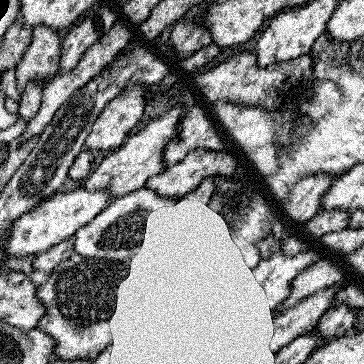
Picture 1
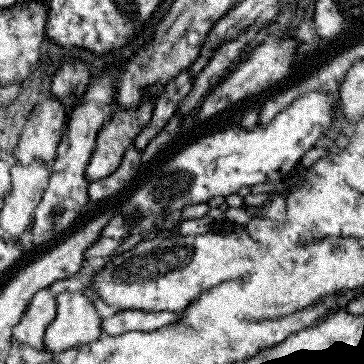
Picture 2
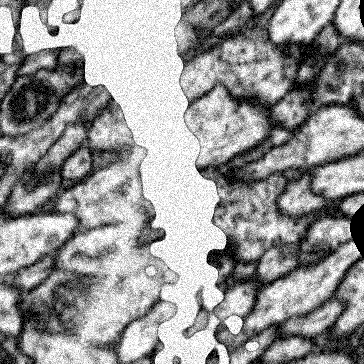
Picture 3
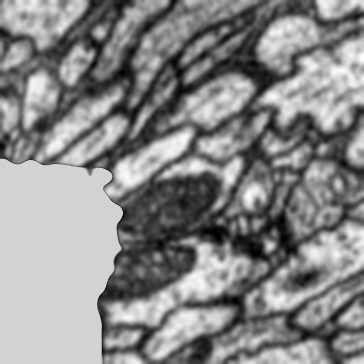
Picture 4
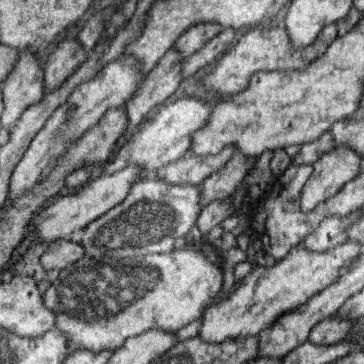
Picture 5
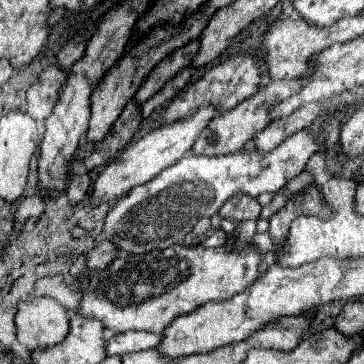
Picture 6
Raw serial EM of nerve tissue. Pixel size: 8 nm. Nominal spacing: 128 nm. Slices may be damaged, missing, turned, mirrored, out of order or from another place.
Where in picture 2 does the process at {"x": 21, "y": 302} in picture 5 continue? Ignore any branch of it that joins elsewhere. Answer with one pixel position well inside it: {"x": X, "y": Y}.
{"x": 42, "y": 311}

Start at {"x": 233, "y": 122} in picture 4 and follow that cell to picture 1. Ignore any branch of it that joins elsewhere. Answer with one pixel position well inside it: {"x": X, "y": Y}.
{"x": 176, "y": 183}

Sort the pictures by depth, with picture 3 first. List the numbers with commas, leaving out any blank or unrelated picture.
3, 1, 5, 4, 6, 2

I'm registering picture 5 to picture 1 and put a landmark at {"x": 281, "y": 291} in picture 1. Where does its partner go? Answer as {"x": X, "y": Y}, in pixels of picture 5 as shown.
{"x": 260, "y": 312}

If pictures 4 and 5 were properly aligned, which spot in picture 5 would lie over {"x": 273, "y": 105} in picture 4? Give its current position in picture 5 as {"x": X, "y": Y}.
{"x": 252, "y": 115}

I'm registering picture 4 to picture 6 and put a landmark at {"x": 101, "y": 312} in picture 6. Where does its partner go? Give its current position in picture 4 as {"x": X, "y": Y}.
{"x": 117, "y": 298}

